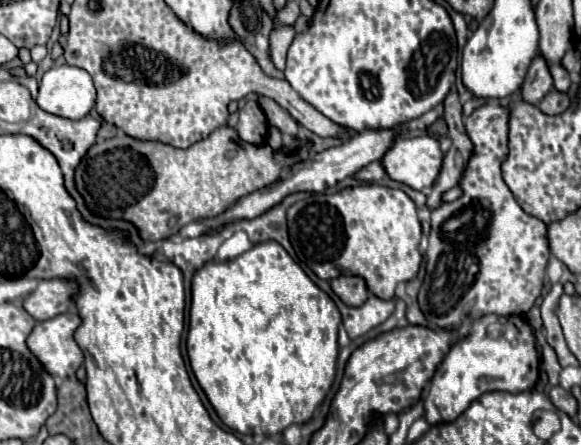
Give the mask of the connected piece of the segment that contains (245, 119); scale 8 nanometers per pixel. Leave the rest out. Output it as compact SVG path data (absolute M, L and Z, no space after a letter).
M246 101L246 105L240 109L240 121L238 121L236 129L238 129L238 135L242 141L256 143L256 145L266 143L268 121L256 101Z

